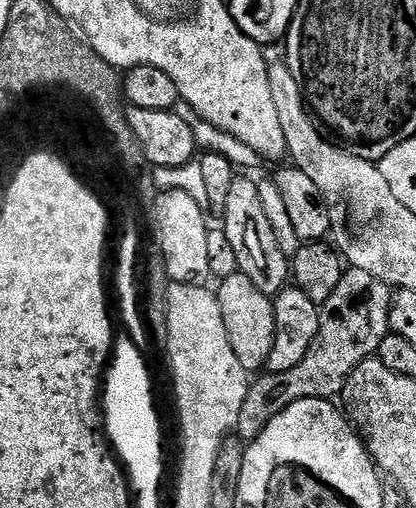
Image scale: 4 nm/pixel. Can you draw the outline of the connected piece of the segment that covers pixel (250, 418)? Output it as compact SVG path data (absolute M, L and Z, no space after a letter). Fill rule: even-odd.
M348 267L343 273L340 285L333 292L333 296L321 307L319 314L319 336L315 339L315 345L305 354L305 358L293 370L284 372L272 372L258 377L259 380L250 385L247 389L245 406L241 406L241 418L237 429L237 436L240 441L250 442L257 439L261 430L281 410L288 408L293 402L301 402L305 398L317 398L318 400L331 400L338 397L344 386L347 384L349 374L359 365L360 360L372 359L378 353L381 342L391 332L391 302L393 289L391 285L373 278L373 274L365 274L365 270L357 270Z

